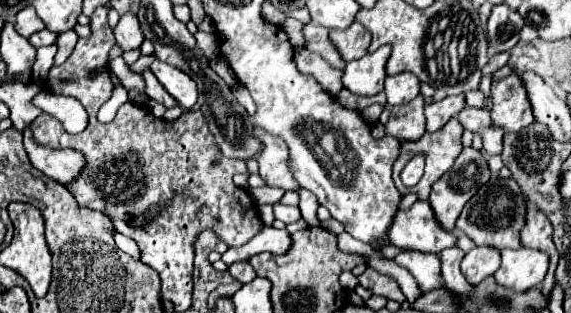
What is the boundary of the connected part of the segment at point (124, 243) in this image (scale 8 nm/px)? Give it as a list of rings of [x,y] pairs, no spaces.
[[[113,230],[113,236],[115,236],[115,244],[117,244],[123,252],[127,252],[127,254],[129,254],[129,256],[133,256],[133,258],[139,258],[139,250],[135,248],[135,242],[133,242],[131,238],[127,238],[127,236],[119,234],[117,230]]]

